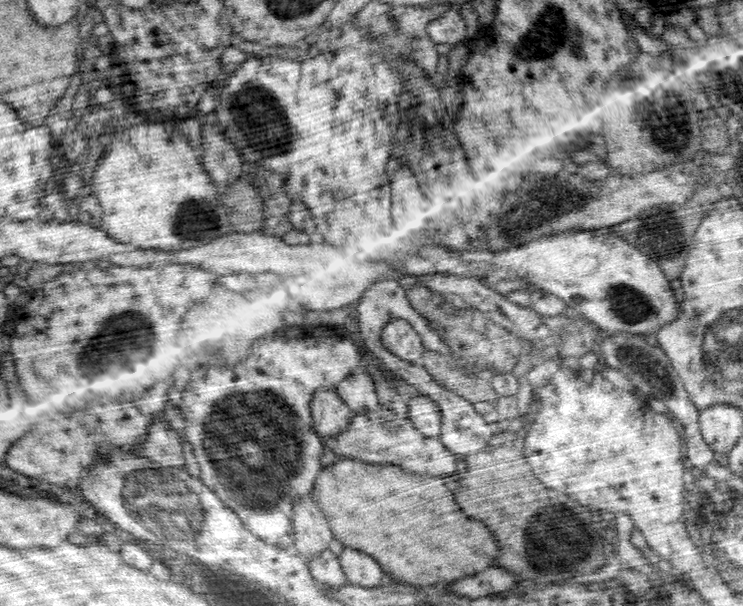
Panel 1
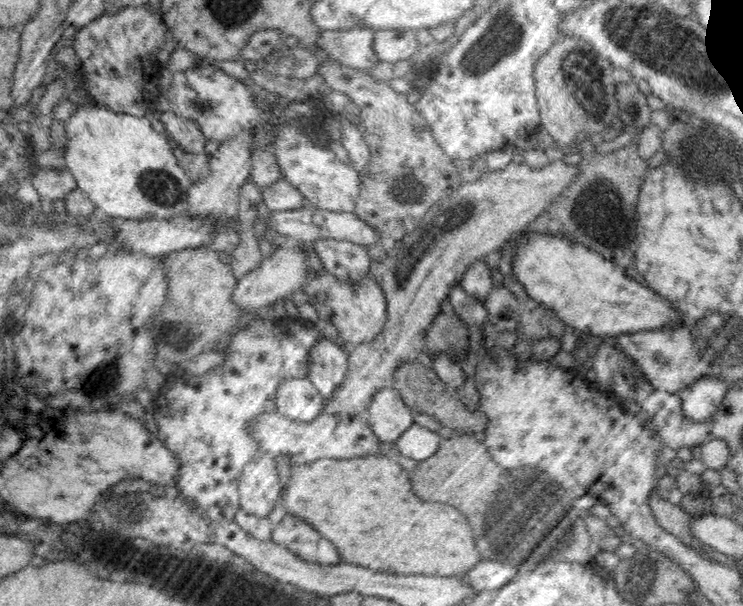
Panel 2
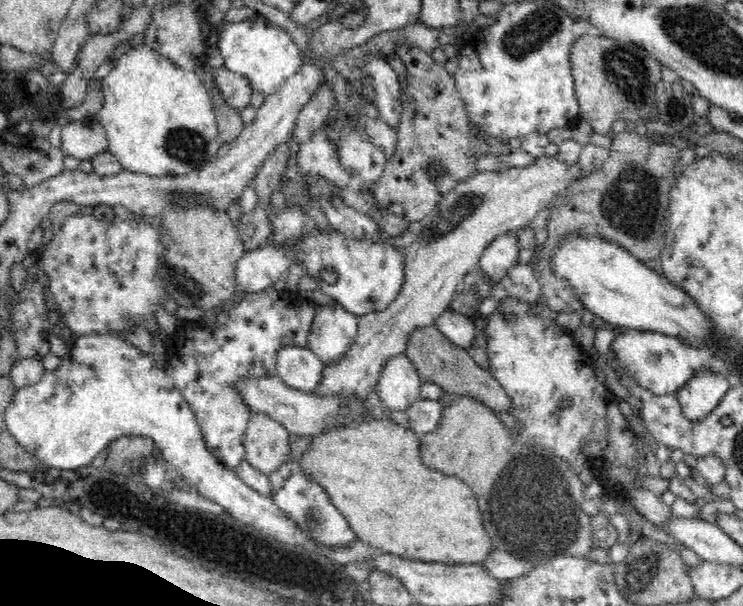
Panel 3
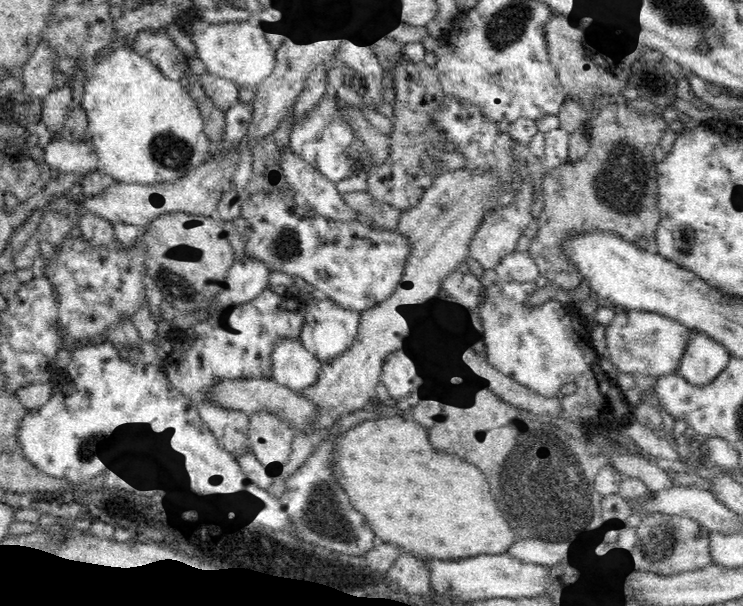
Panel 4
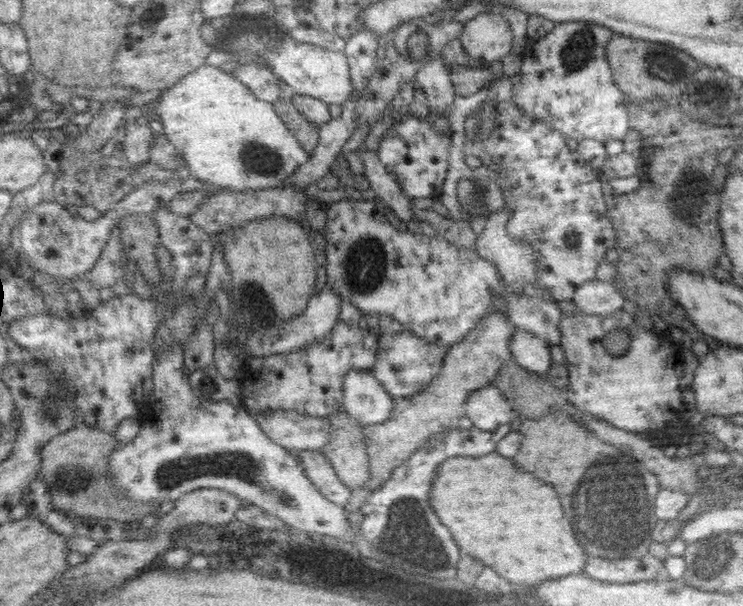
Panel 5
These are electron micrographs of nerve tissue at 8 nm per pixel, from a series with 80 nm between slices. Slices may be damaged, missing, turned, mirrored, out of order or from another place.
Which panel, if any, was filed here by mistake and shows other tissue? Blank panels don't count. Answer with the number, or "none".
none

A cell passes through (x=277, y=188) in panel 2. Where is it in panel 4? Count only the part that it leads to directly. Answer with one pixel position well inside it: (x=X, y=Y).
(x=325, y=140)

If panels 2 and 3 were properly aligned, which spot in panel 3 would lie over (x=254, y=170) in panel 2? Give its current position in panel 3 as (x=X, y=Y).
(x=287, y=135)

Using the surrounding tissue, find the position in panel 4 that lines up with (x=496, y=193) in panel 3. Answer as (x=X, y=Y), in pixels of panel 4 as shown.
(x=484, y=182)

